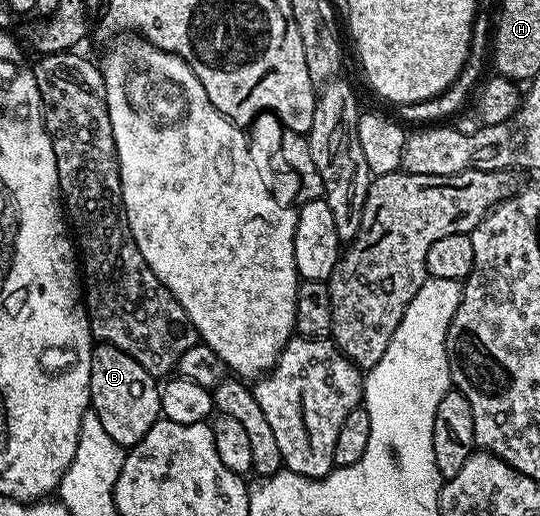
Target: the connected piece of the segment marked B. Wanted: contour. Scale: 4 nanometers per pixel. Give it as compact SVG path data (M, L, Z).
M98 343L91 354L91 382L89 383L91 411L99 414L103 430L119 446L126 450L133 448L155 426L161 415L161 389L158 377L151 375L131 354L110 344Z

